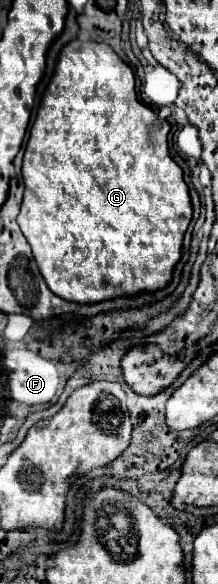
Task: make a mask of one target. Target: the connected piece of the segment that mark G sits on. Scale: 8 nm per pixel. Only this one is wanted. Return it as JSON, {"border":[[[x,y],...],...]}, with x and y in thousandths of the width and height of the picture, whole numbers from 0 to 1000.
{"border":[[[335,67],[317,77],[289,80],[271,94],[271,108],[252,115],[252,128],[197,163],[188,183],[170,190],[161,211],[133,228],[115,272],[106,272],[106,310],[115,310],[115,334],[96,348],[96,365],[78,372],[78,382],[124,409],[124,416],[151,426],[151,440],[170,447],[170,457],[188,471],[216,481],[216,491],[271,505],[298,515],[335,519],[454,519],[528,509],[601,509],[628,502],[711,502],[729,495],[757,495],[794,478],[794,461],[812,447],[830,443],[830,420],[839,402],[885,375],[885,354],[867,337],[867,320],[839,310],[839,289],[784,272],[775,265],[775,235],[784,214],[775,207],[729,207],[729,200],[628,170],[619,159],[619,128],[583,108],[564,108],[537,91],[472,74],[436,70],[362,70]]]}

